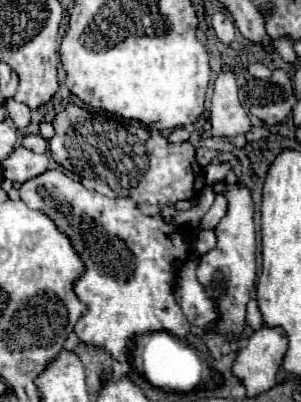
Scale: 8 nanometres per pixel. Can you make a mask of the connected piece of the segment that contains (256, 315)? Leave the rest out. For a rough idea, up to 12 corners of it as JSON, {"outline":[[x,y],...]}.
{"outline":[[254,297],[248,301],[246,323],[252,331],[262,327]]}

